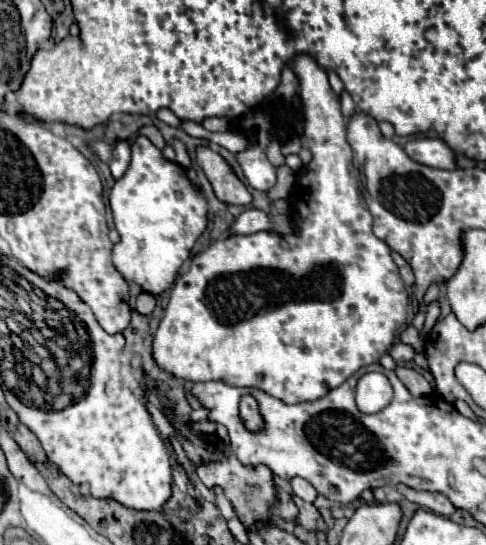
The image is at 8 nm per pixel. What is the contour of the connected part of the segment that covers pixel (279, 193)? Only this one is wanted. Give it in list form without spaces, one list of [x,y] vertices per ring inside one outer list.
[[[287,165],[277,167],[277,183],[269,191],[269,199],[275,201],[281,197],[289,197],[293,187],[295,187],[295,173]]]

